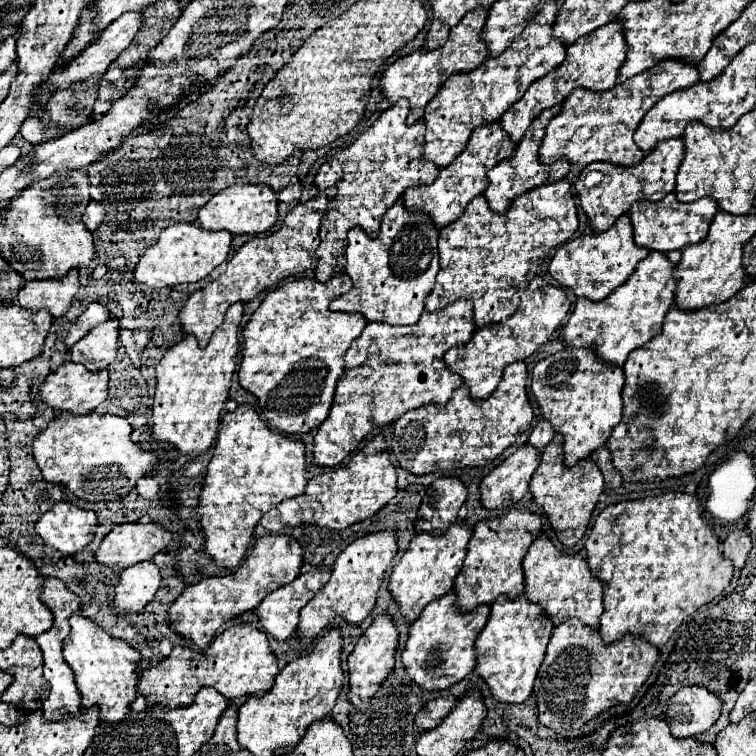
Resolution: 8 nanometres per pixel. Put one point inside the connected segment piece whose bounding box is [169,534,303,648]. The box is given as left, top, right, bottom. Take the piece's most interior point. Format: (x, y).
(273, 561)

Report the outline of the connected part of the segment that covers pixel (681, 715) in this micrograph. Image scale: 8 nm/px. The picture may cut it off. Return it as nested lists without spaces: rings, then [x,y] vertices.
[[[687,686],[675,692],[663,710],[675,738],[689,738],[707,732],[721,714],[721,700],[701,686]]]

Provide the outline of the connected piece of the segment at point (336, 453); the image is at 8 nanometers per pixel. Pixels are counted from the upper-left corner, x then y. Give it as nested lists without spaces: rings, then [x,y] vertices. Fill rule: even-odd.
[[[455,300],[453,304],[449,304],[449,308],[441,308],[441,310],[437,310],[437,312],[427,312],[427,310],[425,310],[425,312],[421,314],[419,322],[417,322],[417,324],[411,324],[411,326],[389,326],[389,324],[381,324],[381,322],[367,322],[367,326],[363,328],[361,336],[359,336],[357,340],[353,340],[353,344],[349,346],[349,350],[347,350],[347,354],[345,354],[345,372],[343,372],[343,376],[341,376],[339,382],[337,382],[337,390],[335,390],[335,398],[333,398],[331,412],[329,412],[329,416],[323,420],[323,424],[321,424],[321,426],[317,428],[317,432],[315,432],[313,464],[317,464],[317,466],[337,466],[337,464],[343,462],[343,458],[345,458],[349,452],[357,450],[359,442],[361,442],[371,430],[375,430],[375,428],[379,428],[379,426],[383,426],[383,424],[395,422],[403,412],[413,410],[413,408],[419,408],[419,406],[425,406],[425,404],[429,404],[429,402],[433,402],[433,404],[445,404],[445,402],[451,398],[453,390],[463,384],[463,380],[461,380],[461,376],[457,376],[455,372],[449,370],[449,366],[447,366],[445,360],[443,360],[443,354],[445,354],[451,346],[463,346],[463,344],[467,344],[467,342],[471,340],[471,336],[473,336],[473,330],[475,330],[475,328],[473,328],[473,302],[471,302],[471,300]]]

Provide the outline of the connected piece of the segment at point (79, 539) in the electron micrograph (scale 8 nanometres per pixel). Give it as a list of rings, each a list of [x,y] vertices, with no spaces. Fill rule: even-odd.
[[[69,502],[55,504],[35,524],[35,530],[43,538],[43,542],[65,556],[73,556],[83,550],[93,540],[95,528],[95,512],[77,508]]]

